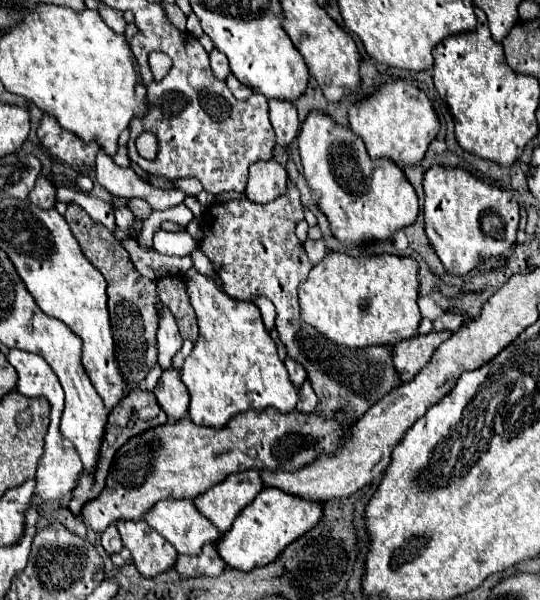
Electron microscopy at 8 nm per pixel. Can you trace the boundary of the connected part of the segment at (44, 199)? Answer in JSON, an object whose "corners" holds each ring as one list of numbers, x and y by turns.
{"corners":[[38,177,36,187,30,191,30,201,42,209,50,209,56,203,56,185,48,177]]}

